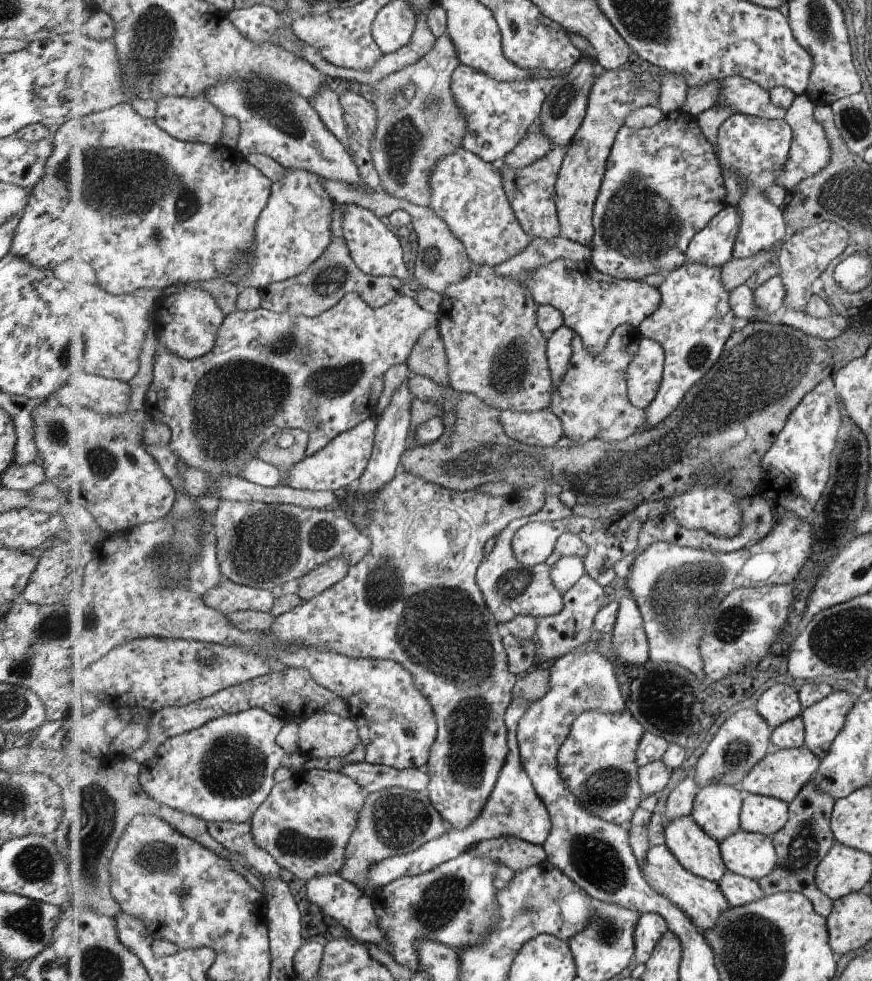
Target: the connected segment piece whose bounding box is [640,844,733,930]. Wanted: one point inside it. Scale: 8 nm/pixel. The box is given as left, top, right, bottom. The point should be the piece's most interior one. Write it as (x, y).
(703, 900)

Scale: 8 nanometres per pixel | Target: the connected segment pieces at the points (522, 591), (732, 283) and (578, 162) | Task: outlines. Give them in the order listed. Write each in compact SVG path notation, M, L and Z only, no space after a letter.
M549 495L546 496L545 506L537 514L514 520L513 523L496 537L495 548L479 565L477 580L486 598L487 606L499 621L499 624L507 624L510 619L514 619L519 615L534 616L540 620L543 617L558 615L563 610L565 596L555 586L554 580L551 578L551 571L554 564L565 555L577 555L584 558L589 552L588 544L575 533L562 534L556 542L554 551L543 564L526 568L515 556L513 540L514 536L518 534L518 530L529 523L560 521L561 519L569 518L571 514L573 514L573 510L569 506L565 506L561 502L561 498Z
M772 254L749 257L744 259L731 259L725 267L722 268L722 281L726 289L732 293L736 288L745 284L747 278L758 273L763 267L773 260Z
M613 69L596 78L589 94L585 120L575 138L571 140L571 144L565 146L568 151L558 174L556 192L563 237L591 246L596 233L594 206L602 190L602 182L616 136L632 112L659 104L660 94L645 87L640 88L638 76L631 70Z

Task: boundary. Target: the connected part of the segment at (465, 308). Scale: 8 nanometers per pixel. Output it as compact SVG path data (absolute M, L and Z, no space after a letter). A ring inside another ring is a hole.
M474 264L473 271L466 276L461 282L452 284L444 294L443 304L438 314L438 329L442 336L444 347L446 348L446 355L448 358L448 371L450 376L451 387L458 392L475 393L479 398L482 398L487 404L504 410L514 410L519 412L535 412L538 410L549 409L552 405L553 396L555 393L554 377L550 369L550 362L548 360L548 339L542 329L539 328L538 323L538 304L531 294L527 286L521 284L519 280L509 276L502 277L496 272L496 267L489 265Z

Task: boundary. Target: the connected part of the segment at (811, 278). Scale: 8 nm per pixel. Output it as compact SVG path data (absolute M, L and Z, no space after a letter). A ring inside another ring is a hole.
M823 221L801 232L791 233L777 252L779 276L786 286L785 307L791 311L805 311L810 303L813 282L827 270L835 260L841 259L850 243L850 232L840 224Z

